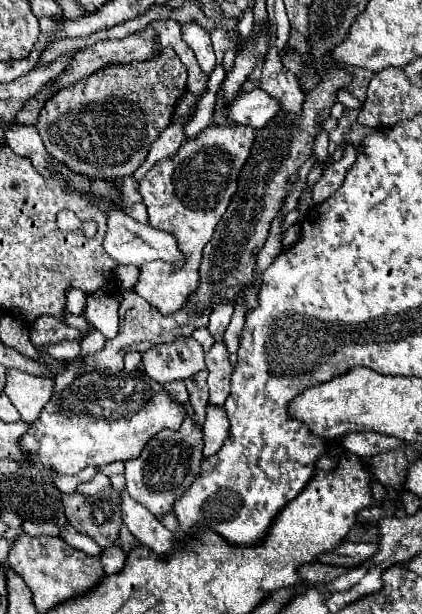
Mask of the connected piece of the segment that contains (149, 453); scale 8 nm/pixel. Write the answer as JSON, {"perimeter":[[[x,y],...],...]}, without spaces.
{"perimeter":[[[182,380],[170,382],[166,384],[166,390],[170,392],[170,396],[178,396],[178,400],[182,400],[182,404],[186,404],[188,410],[188,418],[182,422],[178,432],[170,432],[170,430],[162,430],[158,436],[154,436],[150,440],[150,444],[146,444],[142,456],[138,456],[136,460],[128,460],[126,462],[126,490],[130,492],[130,496],[134,496],[134,500],[138,500],[140,504],[144,504],[154,516],[162,516],[166,512],[170,512],[172,504],[174,504],[174,496],[180,496],[182,492],[186,492],[186,488],[190,488],[190,484],[194,482],[194,476],[198,476],[198,468],[202,464],[202,430],[194,426],[192,422],[192,406],[188,400],[188,392]]]}

